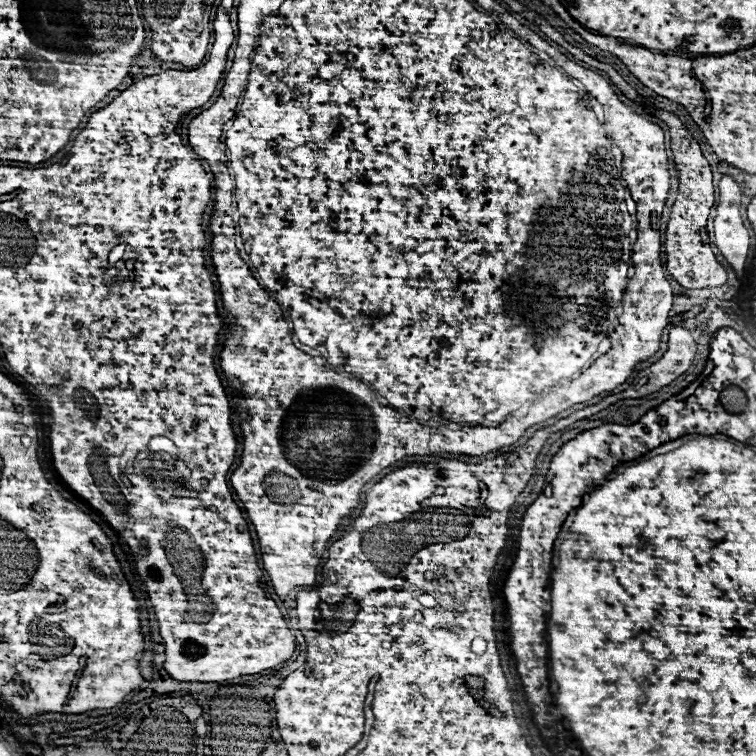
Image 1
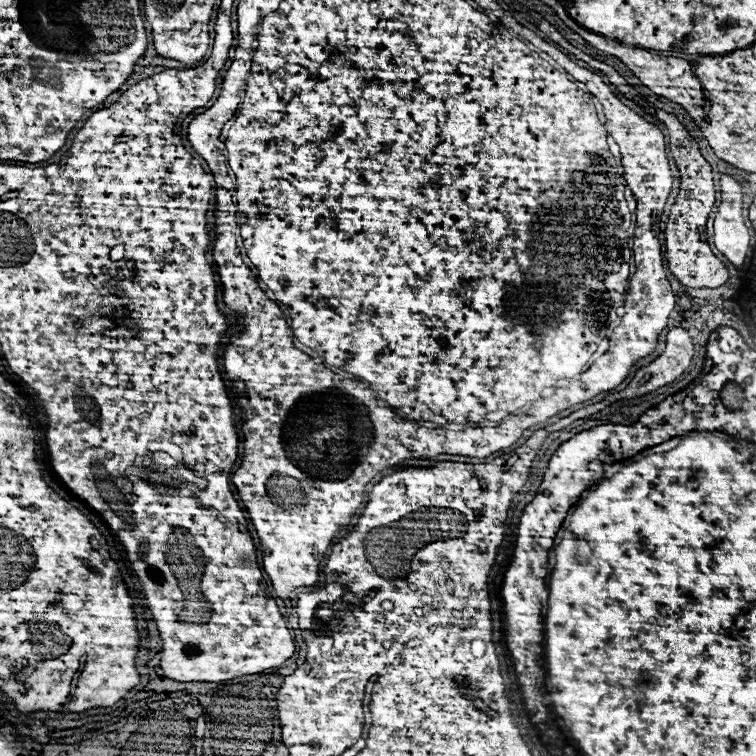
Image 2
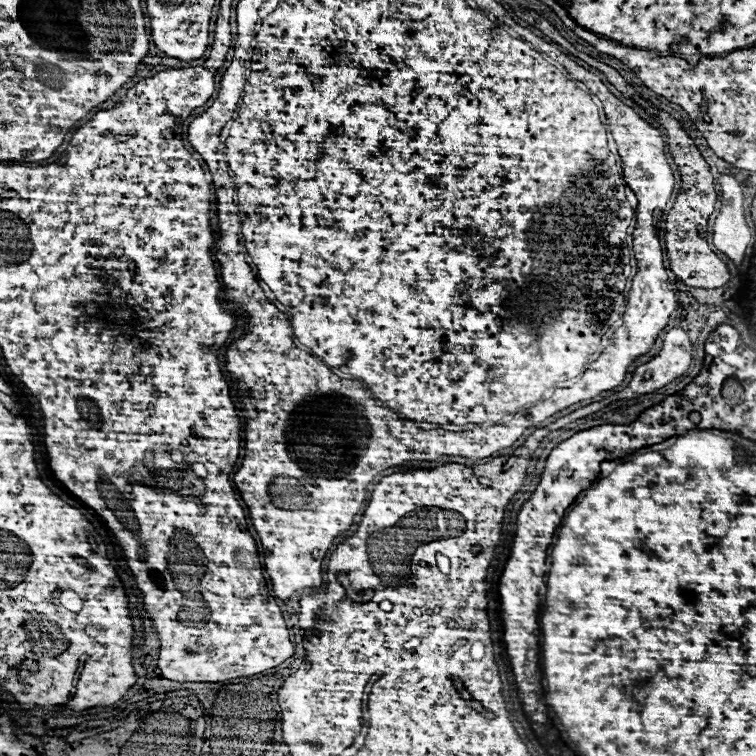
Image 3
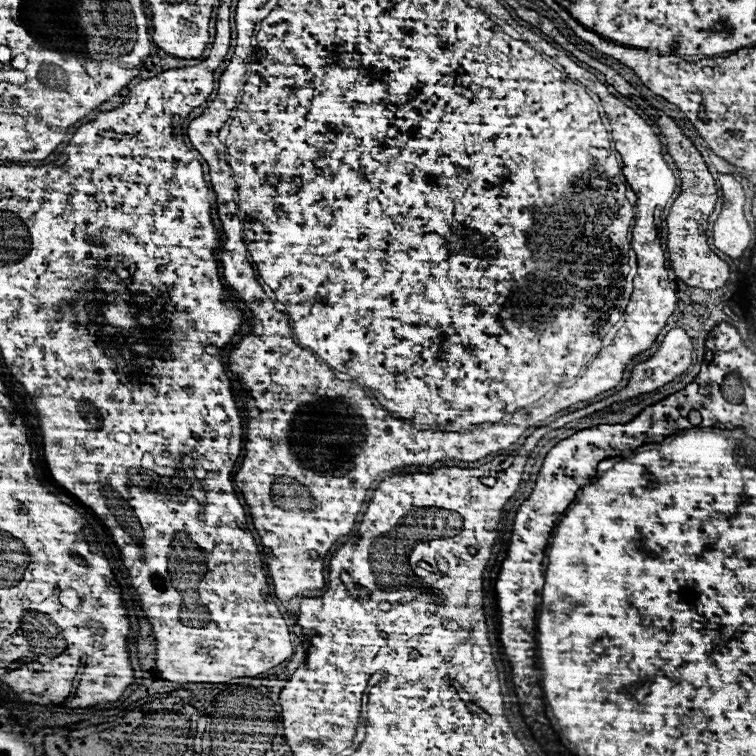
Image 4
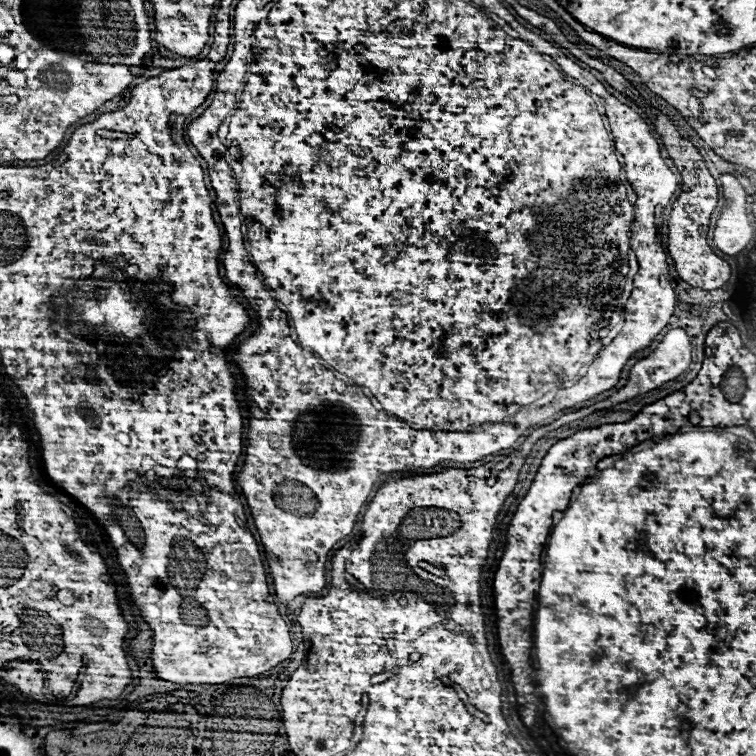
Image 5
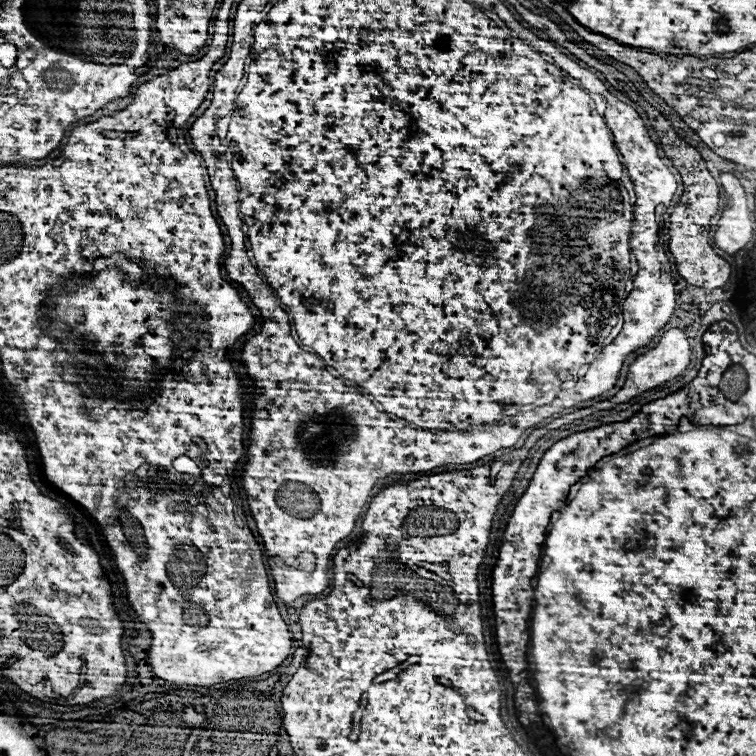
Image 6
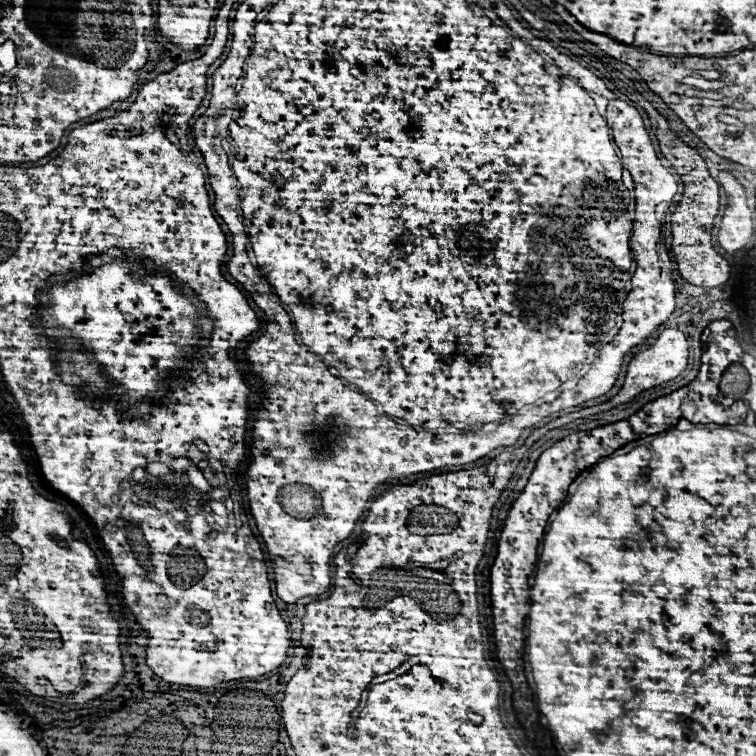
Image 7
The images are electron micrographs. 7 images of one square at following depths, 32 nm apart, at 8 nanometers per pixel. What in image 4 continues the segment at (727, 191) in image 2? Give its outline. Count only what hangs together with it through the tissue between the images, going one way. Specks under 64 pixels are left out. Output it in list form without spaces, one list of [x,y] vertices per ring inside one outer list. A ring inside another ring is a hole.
[[[722,174],[715,185],[718,198],[722,196],[722,212],[714,222],[712,238],[718,250],[738,260],[752,240],[752,228],[744,216],[744,192],[730,174]]]

